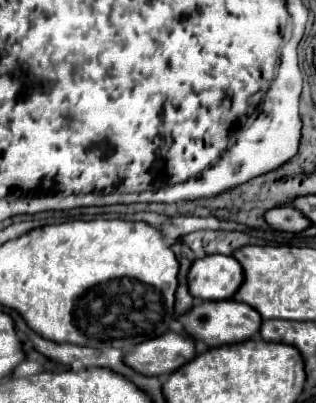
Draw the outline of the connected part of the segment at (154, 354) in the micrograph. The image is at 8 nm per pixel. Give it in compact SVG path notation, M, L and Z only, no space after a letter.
M167 332L131 348L123 362L143 376L165 376L193 360L195 342L177 332Z

